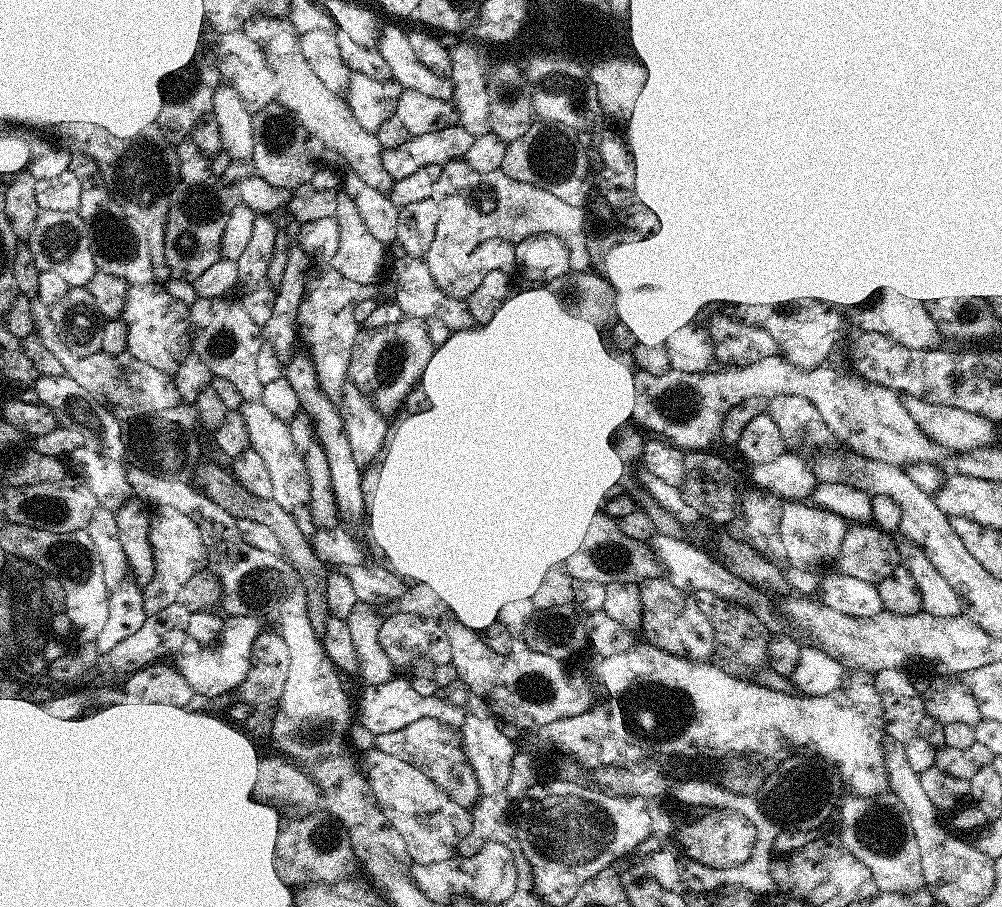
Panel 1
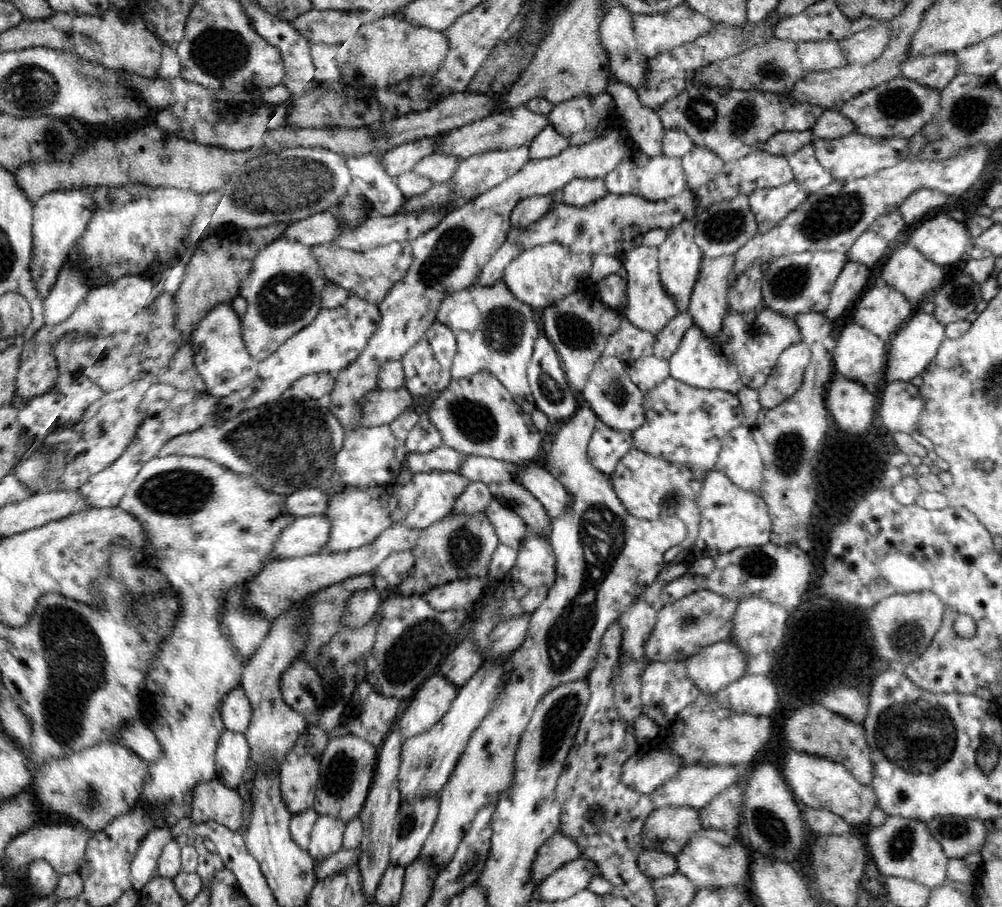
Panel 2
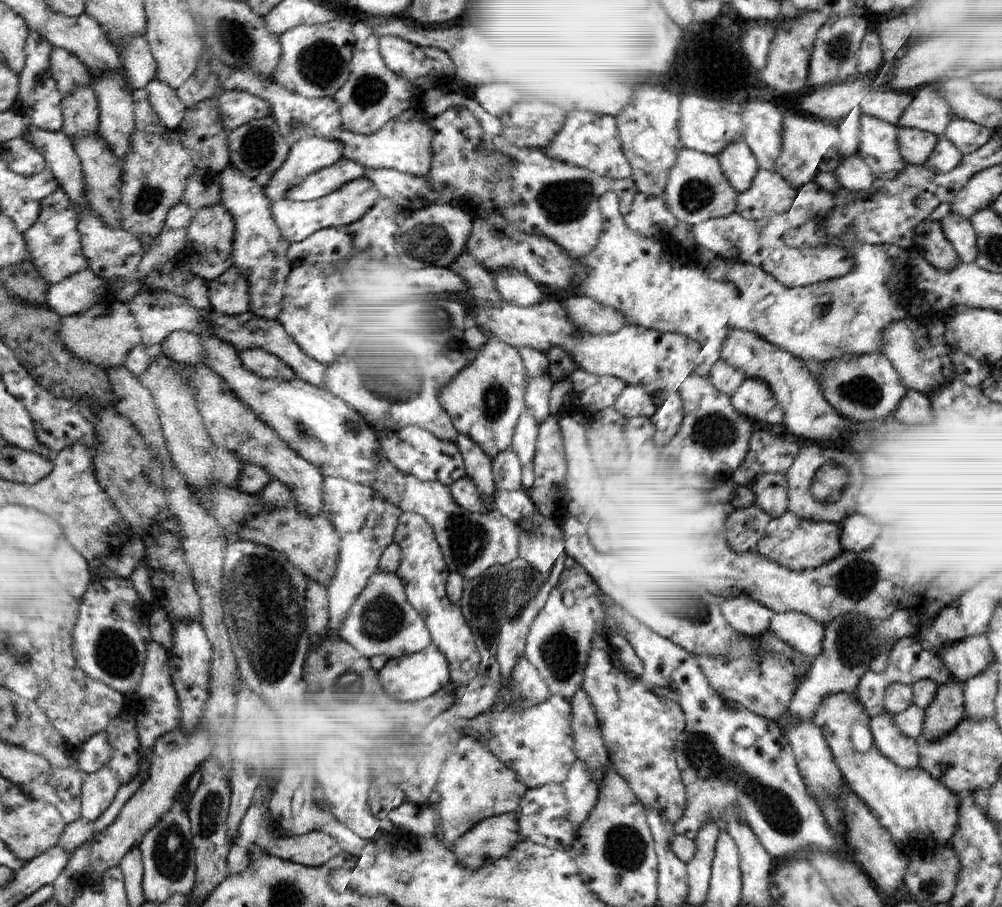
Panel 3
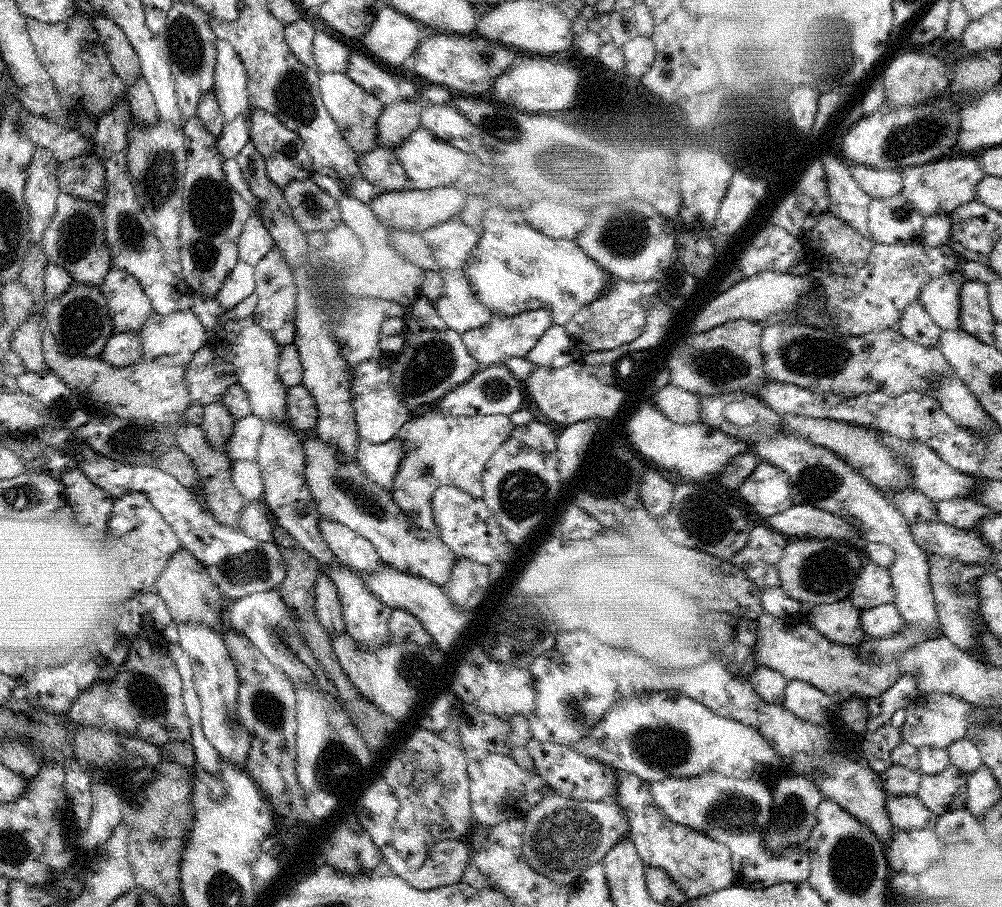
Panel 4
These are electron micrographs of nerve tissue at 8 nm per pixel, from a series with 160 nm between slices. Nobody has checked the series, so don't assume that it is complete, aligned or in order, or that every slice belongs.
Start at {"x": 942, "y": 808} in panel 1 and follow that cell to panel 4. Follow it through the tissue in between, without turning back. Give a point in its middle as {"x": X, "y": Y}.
{"x": 906, "y": 813}

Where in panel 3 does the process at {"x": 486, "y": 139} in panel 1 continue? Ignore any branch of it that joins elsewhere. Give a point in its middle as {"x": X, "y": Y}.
{"x": 533, "y": 125}

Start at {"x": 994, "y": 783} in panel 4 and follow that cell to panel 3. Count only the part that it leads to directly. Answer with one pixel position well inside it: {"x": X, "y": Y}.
{"x": 980, "y": 695}

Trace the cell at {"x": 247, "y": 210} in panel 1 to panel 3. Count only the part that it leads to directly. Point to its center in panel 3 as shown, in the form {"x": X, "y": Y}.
{"x": 203, "y": 191}

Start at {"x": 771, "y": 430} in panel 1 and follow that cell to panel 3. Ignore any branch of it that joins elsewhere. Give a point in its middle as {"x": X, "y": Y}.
{"x": 752, "y": 396}

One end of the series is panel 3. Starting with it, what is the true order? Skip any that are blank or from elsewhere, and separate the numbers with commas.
3, 2, 4, 1

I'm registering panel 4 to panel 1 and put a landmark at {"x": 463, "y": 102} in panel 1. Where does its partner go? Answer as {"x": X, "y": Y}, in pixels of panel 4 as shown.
{"x": 499, "y": 164}

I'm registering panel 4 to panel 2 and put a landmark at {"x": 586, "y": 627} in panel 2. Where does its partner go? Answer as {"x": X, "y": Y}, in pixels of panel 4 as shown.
{"x": 707, "y": 347}

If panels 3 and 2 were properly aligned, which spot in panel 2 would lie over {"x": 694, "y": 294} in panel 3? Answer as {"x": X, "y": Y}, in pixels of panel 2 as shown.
{"x": 580, "y": 624}

